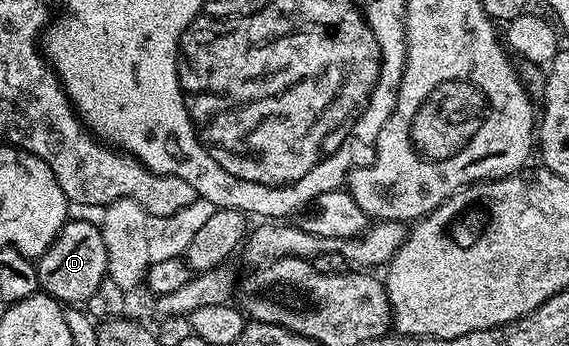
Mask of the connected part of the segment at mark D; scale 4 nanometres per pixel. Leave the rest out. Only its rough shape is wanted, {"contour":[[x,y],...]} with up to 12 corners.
{"contour":[[66,219],[37,286],[85,306],[109,275],[100,227]]}

